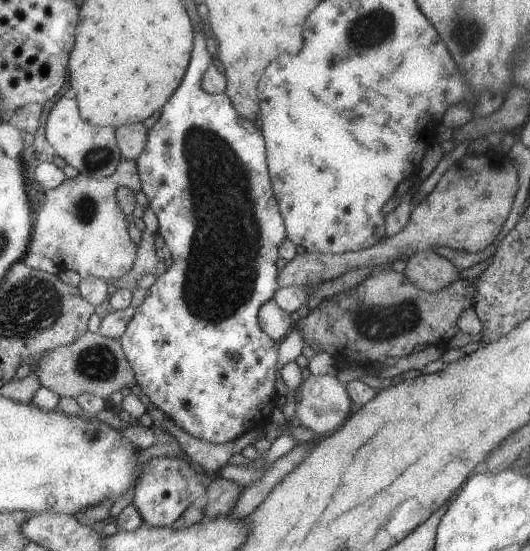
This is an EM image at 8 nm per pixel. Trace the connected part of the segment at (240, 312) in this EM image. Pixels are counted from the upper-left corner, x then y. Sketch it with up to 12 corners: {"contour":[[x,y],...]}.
{"contour":[[202,85],[136,160],[173,264],[121,341],[176,426],[276,406],[284,220],[262,129]]}

